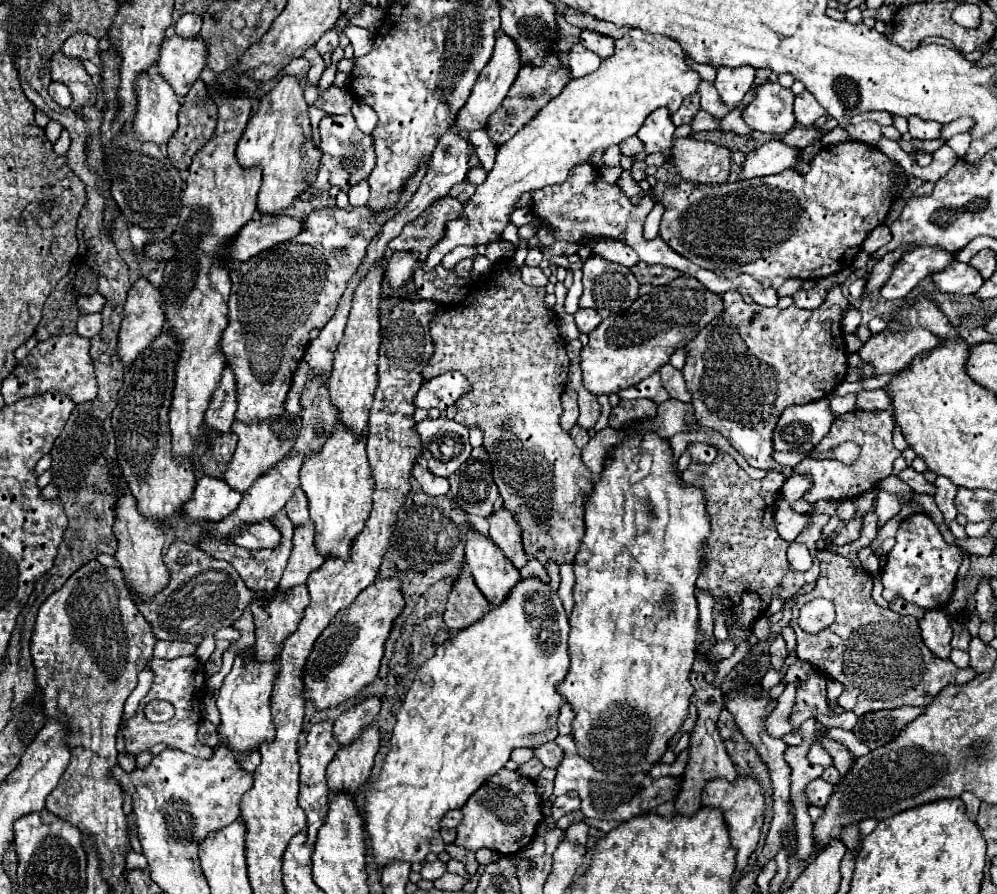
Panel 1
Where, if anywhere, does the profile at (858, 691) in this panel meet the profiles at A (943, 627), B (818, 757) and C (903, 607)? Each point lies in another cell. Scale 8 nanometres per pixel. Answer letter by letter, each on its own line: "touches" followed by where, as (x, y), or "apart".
A: touches (927, 645)
B: apart
C: touches (905, 614)

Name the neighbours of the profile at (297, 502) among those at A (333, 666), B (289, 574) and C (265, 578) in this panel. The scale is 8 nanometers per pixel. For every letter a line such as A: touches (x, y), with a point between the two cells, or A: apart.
A: apart
B: touches (302, 524)
C: touches (289, 518)

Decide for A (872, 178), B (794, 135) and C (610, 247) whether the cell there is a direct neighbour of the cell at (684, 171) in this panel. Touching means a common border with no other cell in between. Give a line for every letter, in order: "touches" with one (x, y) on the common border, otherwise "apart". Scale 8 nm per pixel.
A: touches (704, 184)
B: apart
C: apart

